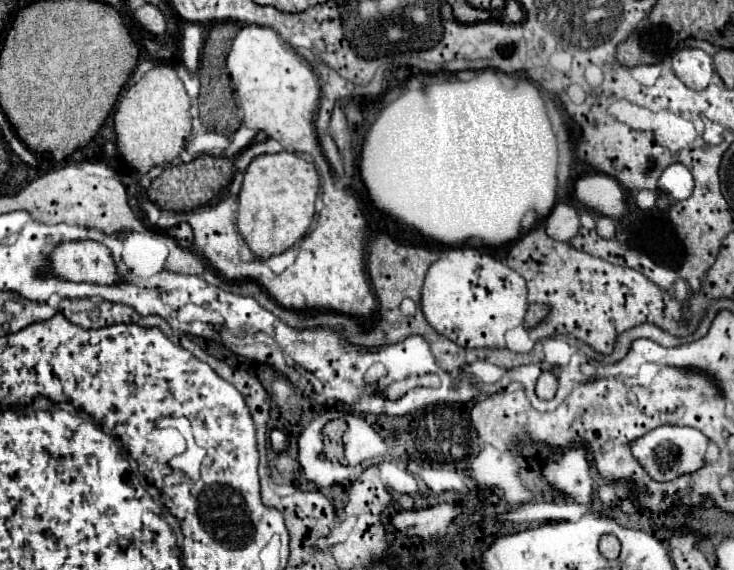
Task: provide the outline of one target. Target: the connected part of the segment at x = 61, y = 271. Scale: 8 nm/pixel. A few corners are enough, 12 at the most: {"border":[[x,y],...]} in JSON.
{"border":[[73,240],[51,252],[51,272],[69,282],[119,284],[111,250]]}

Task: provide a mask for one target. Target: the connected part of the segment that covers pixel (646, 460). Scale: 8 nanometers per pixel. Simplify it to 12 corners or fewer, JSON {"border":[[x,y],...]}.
{"border":[[659,426],[631,452],[667,482],[705,462],[709,440],[695,428]]}

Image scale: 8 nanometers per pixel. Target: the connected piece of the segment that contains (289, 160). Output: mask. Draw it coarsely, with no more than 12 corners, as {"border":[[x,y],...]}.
{"border":[[297,152],[245,170],[237,226],[257,258],[291,248],[319,176]]}

